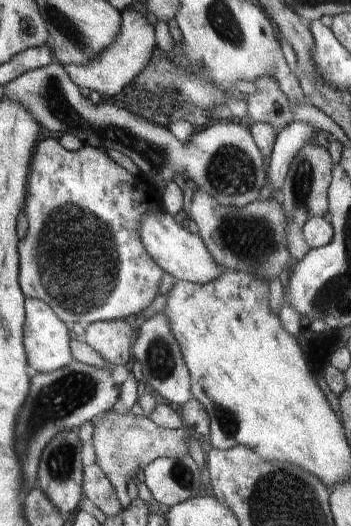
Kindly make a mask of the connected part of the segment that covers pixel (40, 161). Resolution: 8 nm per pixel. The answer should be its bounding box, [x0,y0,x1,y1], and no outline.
[18,139,164,327]

